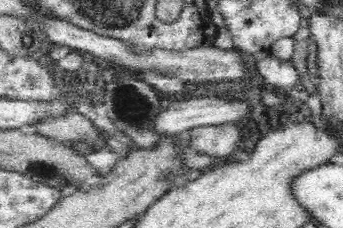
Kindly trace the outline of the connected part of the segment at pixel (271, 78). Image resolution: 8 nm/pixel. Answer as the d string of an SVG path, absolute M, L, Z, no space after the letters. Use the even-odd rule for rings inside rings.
M267 52L259 56L257 71L267 83L282 87L286 91L301 87L301 75L291 60L281 61Z

